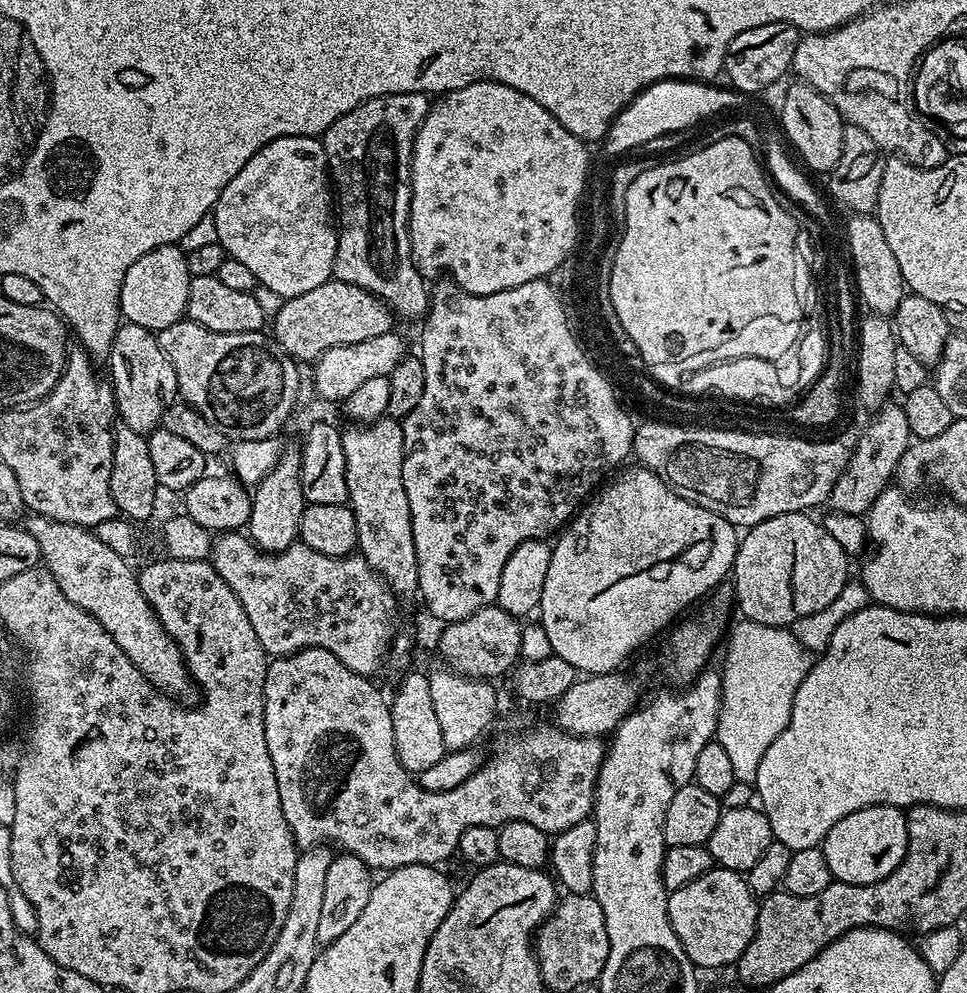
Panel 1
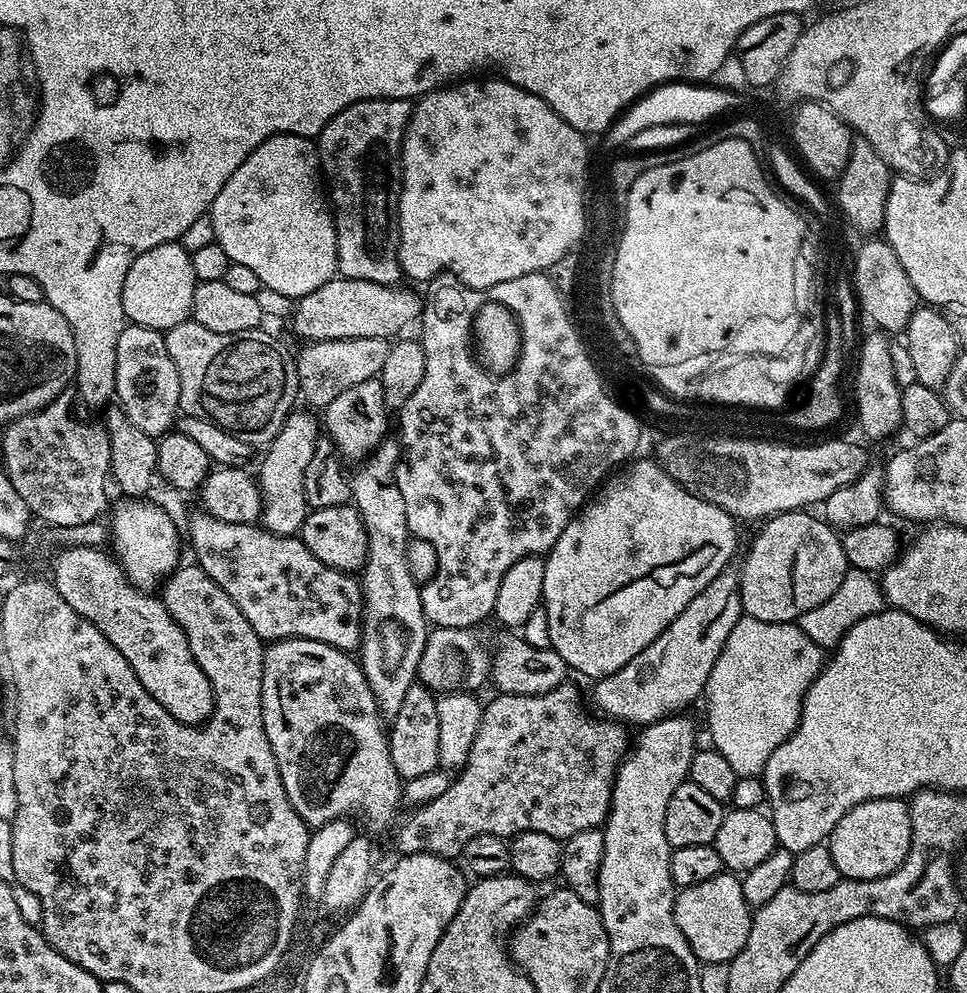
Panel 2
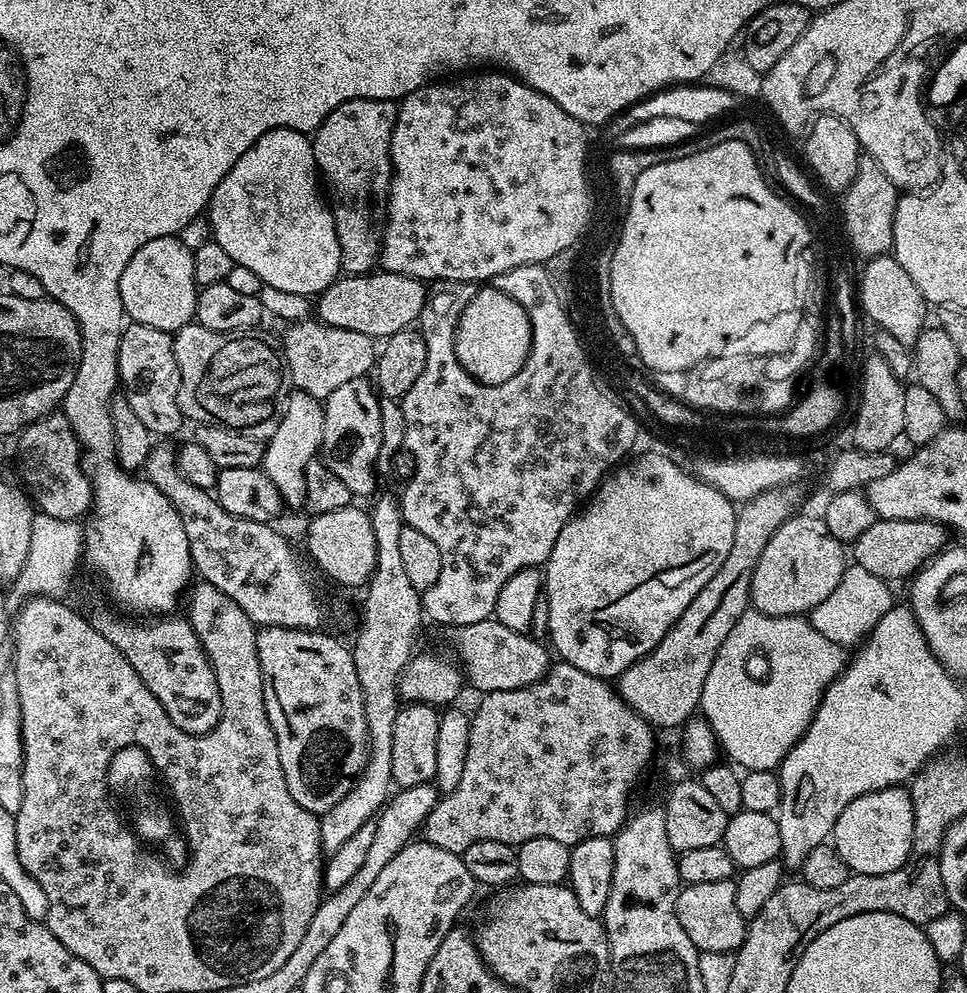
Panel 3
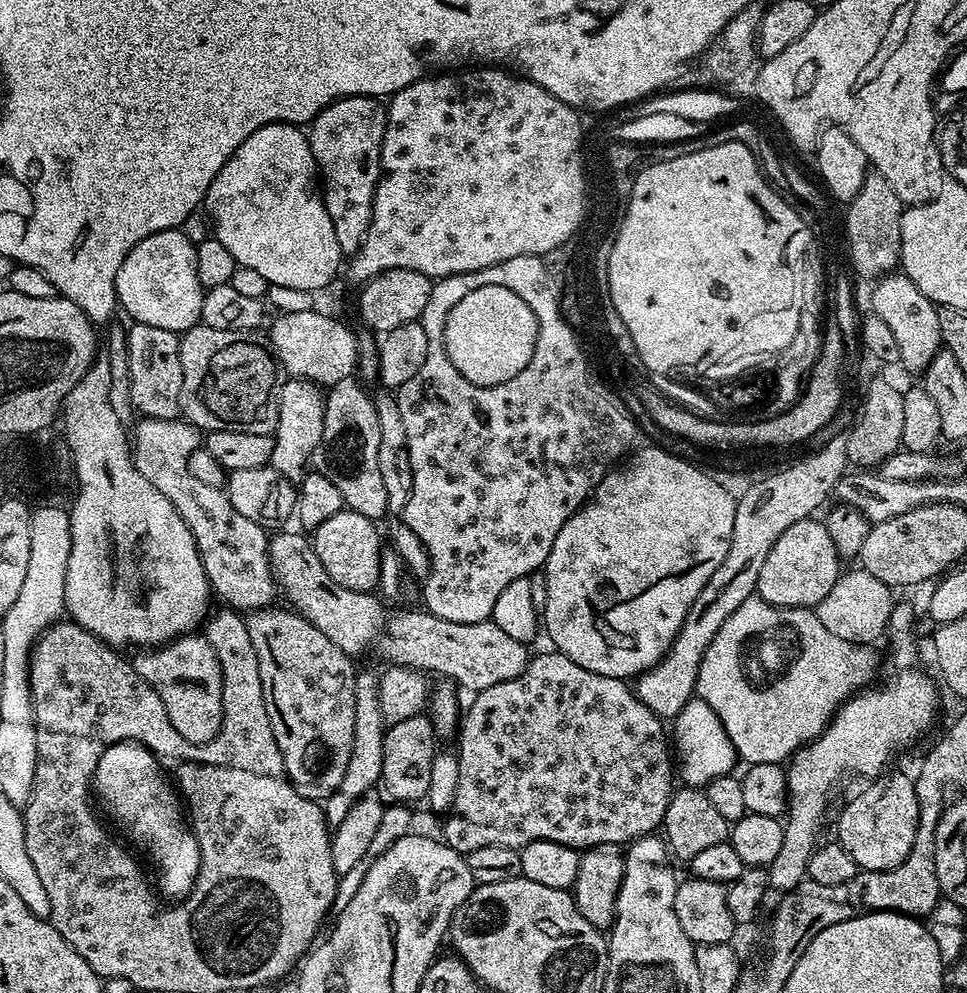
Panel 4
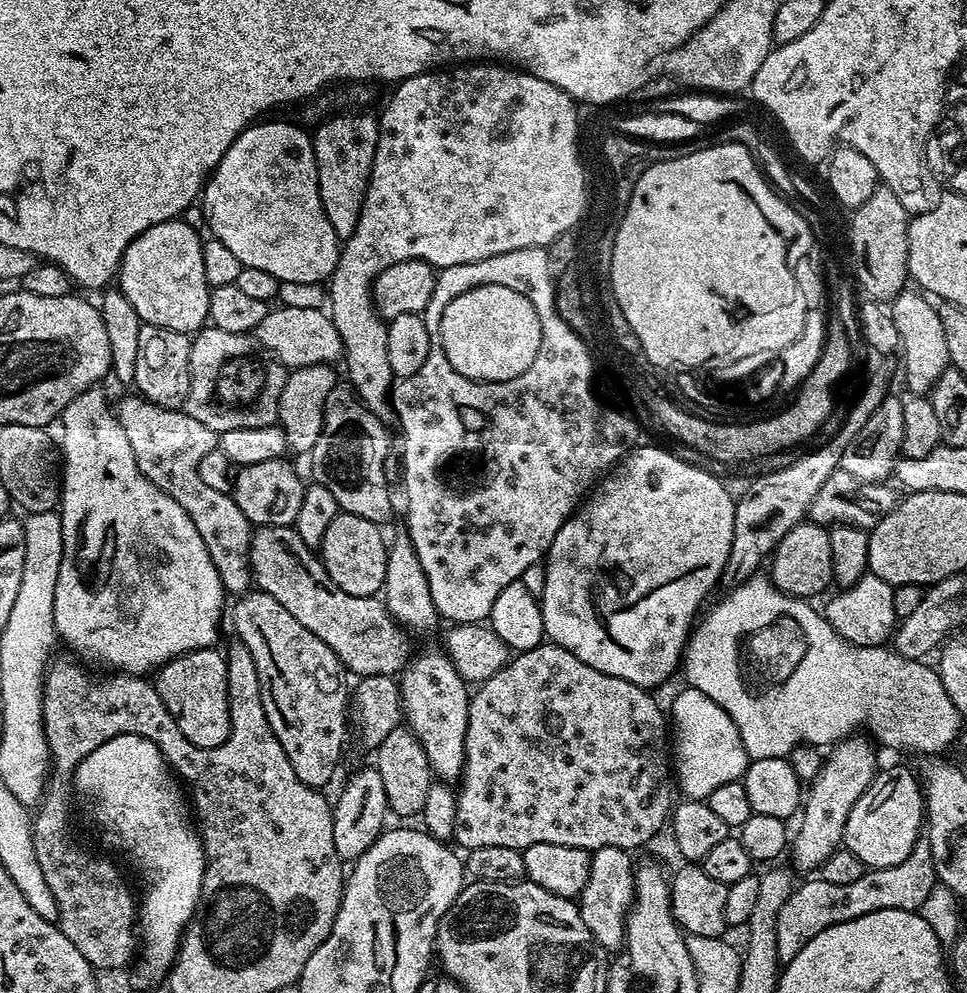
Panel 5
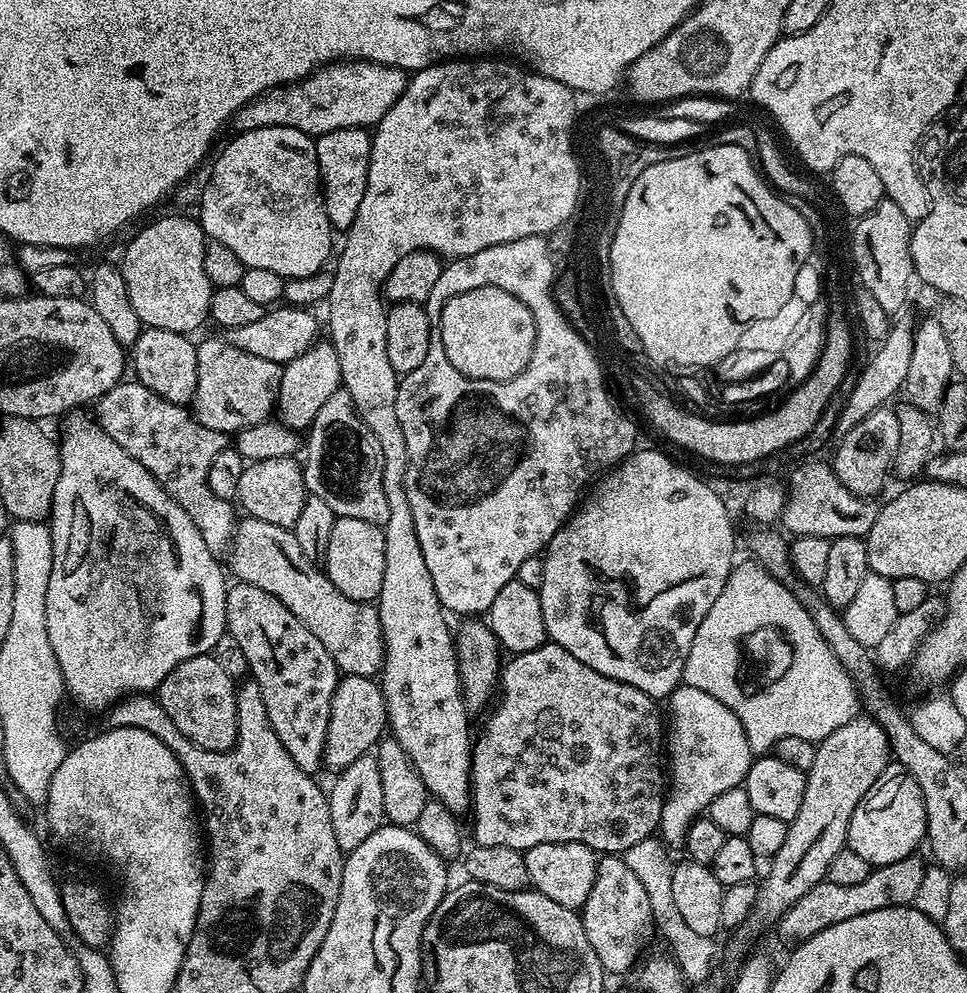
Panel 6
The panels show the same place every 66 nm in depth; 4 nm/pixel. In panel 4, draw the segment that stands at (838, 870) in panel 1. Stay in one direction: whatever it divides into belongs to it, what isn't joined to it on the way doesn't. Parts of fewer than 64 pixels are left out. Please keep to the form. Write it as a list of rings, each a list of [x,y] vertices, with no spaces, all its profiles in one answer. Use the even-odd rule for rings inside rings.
[[[891,772],[875,777],[869,783],[872,785],[862,789],[841,810],[836,820],[835,839],[844,847],[846,854],[854,858],[857,869],[865,873],[885,872],[898,866],[906,854],[910,854],[910,846],[914,846],[914,834],[918,830],[916,781],[904,772]]]

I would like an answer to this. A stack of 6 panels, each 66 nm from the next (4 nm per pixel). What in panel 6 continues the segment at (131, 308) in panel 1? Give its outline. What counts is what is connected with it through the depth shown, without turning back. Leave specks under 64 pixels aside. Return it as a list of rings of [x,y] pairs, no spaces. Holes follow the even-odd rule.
[[[164,216],[161,220],[156,220],[153,224],[148,224],[132,241],[128,244],[128,249],[124,252],[124,264],[122,263],[122,271],[126,278],[126,290],[130,294],[130,302],[134,306],[134,311],[137,312],[141,325],[150,328],[161,328],[162,330],[174,330],[175,332],[183,332],[192,334],[195,328],[200,328],[209,319],[208,311],[210,310],[210,298],[214,291],[210,278],[206,278],[206,266],[202,266],[202,254],[204,253],[204,245],[206,237],[203,228],[195,219],[187,220],[184,216]]]

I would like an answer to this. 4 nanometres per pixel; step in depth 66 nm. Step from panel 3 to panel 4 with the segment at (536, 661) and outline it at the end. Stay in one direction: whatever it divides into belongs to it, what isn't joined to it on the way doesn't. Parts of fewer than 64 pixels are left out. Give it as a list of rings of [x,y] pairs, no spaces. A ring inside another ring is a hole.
[[[419,611],[402,612],[388,624],[388,656],[393,665],[423,670],[428,674],[441,672],[457,689],[465,688],[468,694],[475,694],[490,690],[490,686],[498,686],[498,682],[510,682],[510,678],[518,678],[528,664],[529,645],[510,638],[510,634],[506,634],[490,618],[482,622],[446,622],[446,618],[438,618],[433,612]]]

